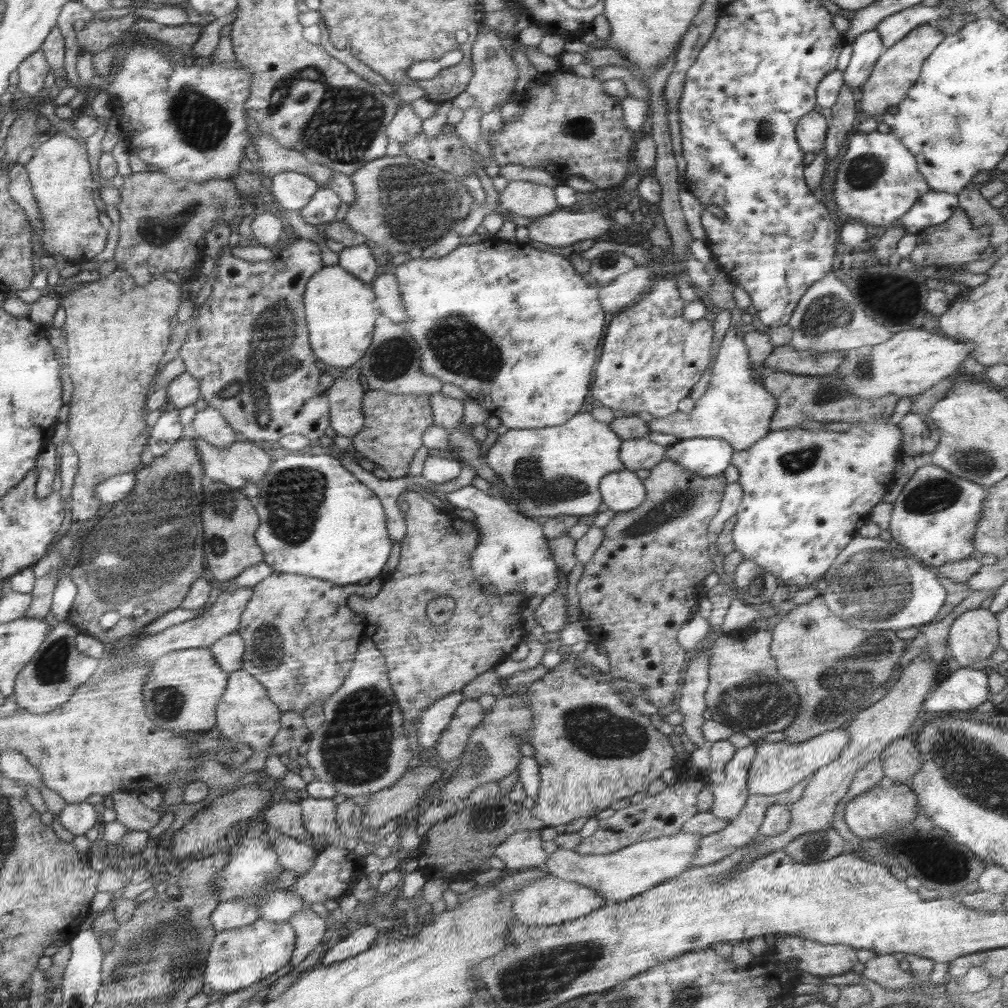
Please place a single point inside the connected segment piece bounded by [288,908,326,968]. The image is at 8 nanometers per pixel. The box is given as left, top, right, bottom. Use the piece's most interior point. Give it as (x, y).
(310, 926)

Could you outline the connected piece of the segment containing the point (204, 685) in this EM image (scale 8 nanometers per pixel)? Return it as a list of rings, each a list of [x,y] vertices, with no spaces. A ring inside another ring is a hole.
[[[209,647],[175,650],[156,659],[148,672],[143,698],[148,702],[148,718],[164,730],[208,733],[217,722],[217,708],[225,693],[228,672],[218,663]]]

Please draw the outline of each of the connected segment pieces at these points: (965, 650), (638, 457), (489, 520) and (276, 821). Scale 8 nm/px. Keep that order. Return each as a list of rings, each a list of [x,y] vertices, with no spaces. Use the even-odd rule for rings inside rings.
[[[978,607],[961,614],[950,628],[948,644],[956,666],[987,660],[999,645],[999,622],[990,609]]]
[[[648,436],[627,440],[620,448],[620,459],[628,470],[651,470],[666,458],[667,449],[667,446],[652,442]]]
[[[472,485],[460,488],[456,492],[445,494],[446,500],[454,507],[468,508],[475,514],[474,523],[482,533],[480,548],[472,556],[473,573],[484,586],[488,594],[524,594],[529,599],[534,596],[549,595],[558,584],[556,564],[552,552],[542,534],[542,523],[529,519],[512,509],[510,503],[500,497],[488,496]]]
[[[291,795],[283,797],[283,801],[268,806],[260,817],[264,818],[273,830],[285,836],[305,843],[309,840],[309,834],[301,817],[301,805]]]

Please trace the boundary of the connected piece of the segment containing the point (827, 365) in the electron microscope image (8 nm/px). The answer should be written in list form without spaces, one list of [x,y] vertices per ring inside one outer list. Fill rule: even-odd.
[[[790,343],[774,347],[766,358],[764,367],[774,371],[786,371],[792,375],[820,377],[834,374],[848,358],[848,350],[817,352],[813,349],[797,350]]]

